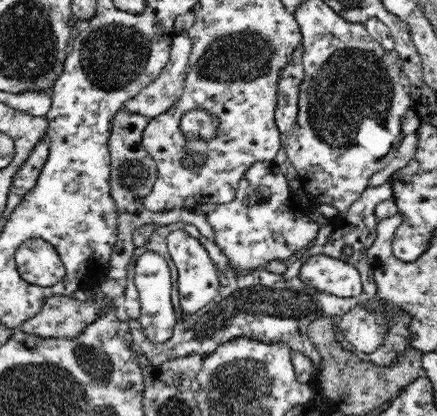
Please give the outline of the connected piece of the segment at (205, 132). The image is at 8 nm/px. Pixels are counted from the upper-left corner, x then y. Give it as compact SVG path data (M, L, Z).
M189 109L180 118L179 130L186 140L209 140L217 136L219 117L203 109Z

